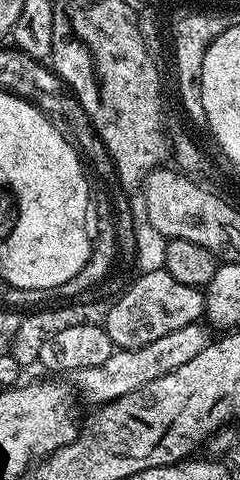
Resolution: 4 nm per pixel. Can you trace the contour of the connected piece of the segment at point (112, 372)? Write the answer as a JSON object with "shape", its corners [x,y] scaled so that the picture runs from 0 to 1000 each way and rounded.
{"shape":[[[825,669],[796,677],[763,677],[763,685],[729,685],[729,694],[696,694],[696,702],[663,702],[663,710],[629,710],[629,719],[596,719],[558,731],[479,727],[429,760],[317,775],[321,802],[396,844],[479,835],[746,769],[746,760],[779,760],[779,752],[846,735],[846,727],[879,713],[867,685],[875,688],[850,671]]]}

